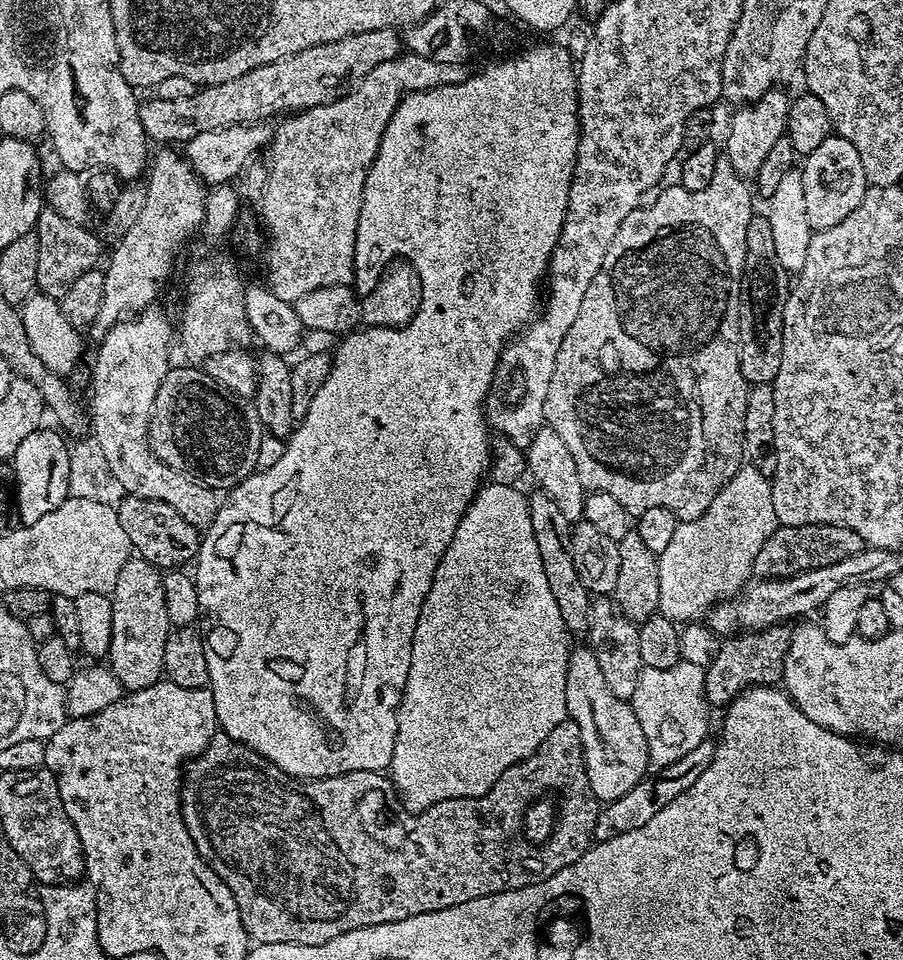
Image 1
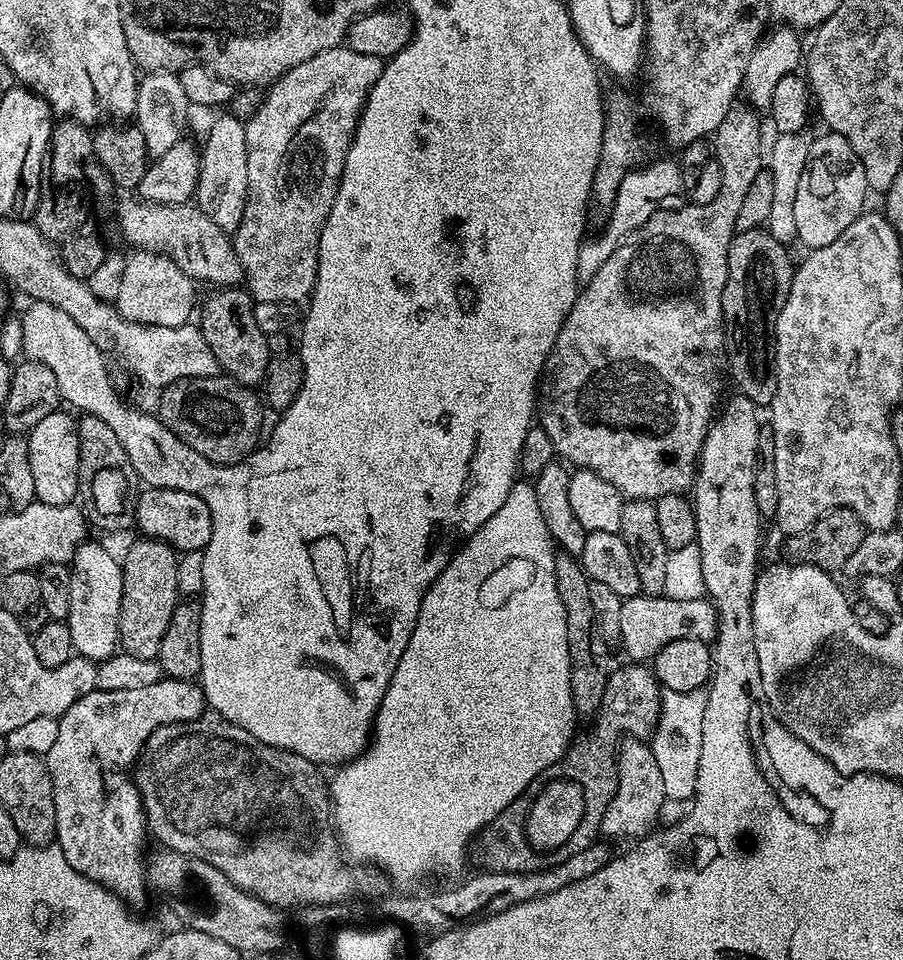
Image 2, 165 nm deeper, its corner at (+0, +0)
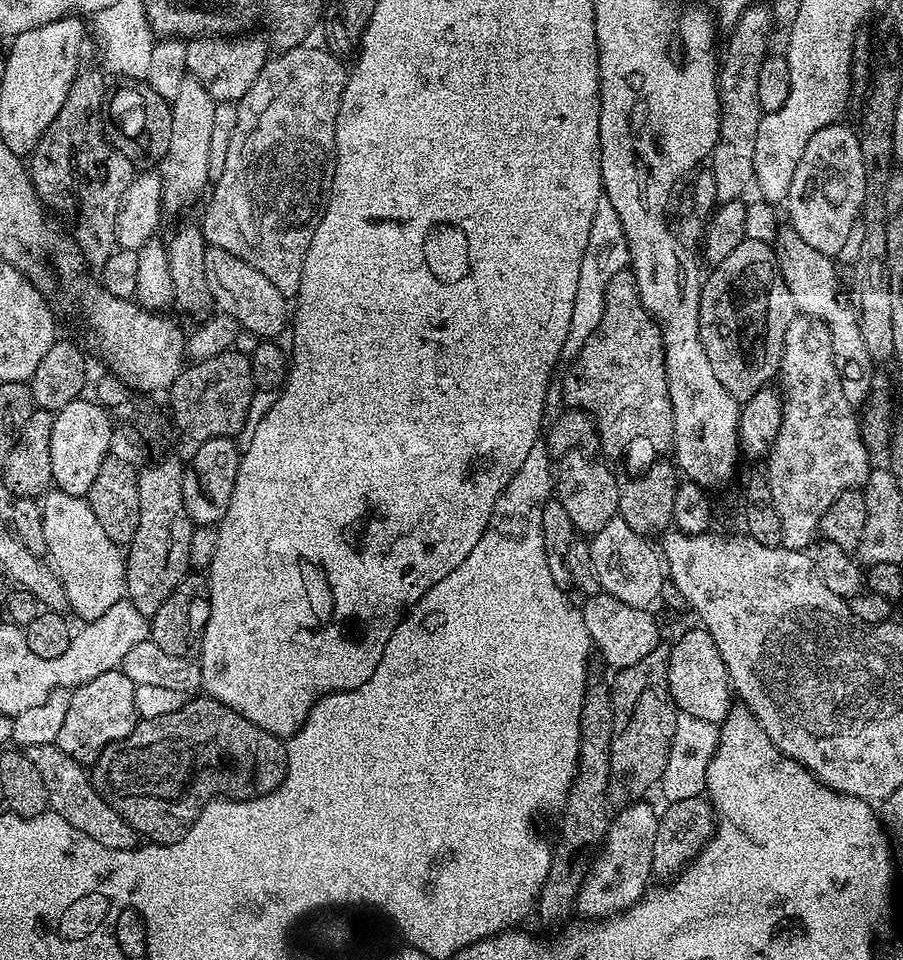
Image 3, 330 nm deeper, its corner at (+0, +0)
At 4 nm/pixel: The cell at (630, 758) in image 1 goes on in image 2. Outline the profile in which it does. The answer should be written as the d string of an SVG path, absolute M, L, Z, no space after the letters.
M624 738L619 741L616 758L616 793L610 798L606 806L606 814L600 823L600 832L608 836L625 836L628 842L643 838L653 831L660 811L666 805L666 797L662 790L662 773L658 770L658 762L654 758L651 747L640 738Z

